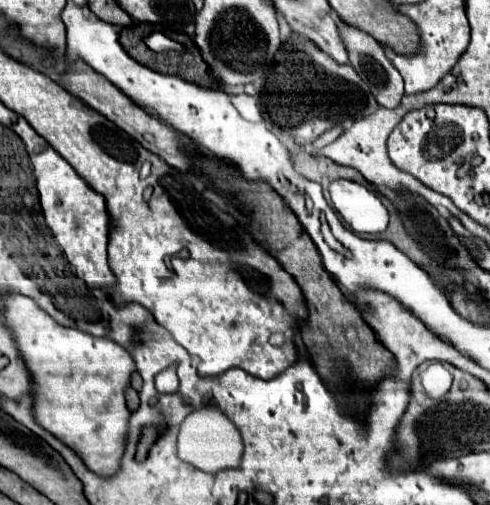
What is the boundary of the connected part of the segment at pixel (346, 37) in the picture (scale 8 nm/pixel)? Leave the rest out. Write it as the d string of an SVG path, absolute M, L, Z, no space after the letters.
M338 21L338 29L346 45L346 51L348 55L352 55L352 59L356 59L358 55L384 55L384 47L372 35L364 33L362 29L352 27L344 21Z

